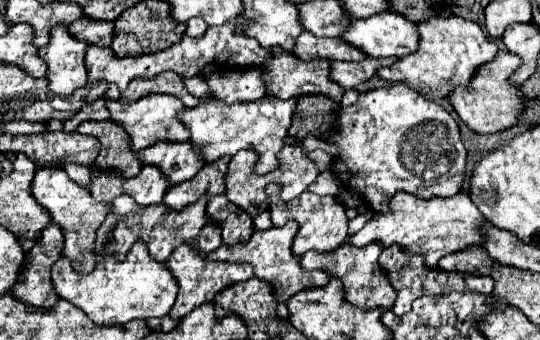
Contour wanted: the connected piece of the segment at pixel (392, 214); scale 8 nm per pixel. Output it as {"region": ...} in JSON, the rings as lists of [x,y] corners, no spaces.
{"region":[[[459,193],[453,197],[435,197],[435,199],[419,199],[415,195],[395,195],[389,201],[389,213],[375,213],[361,231],[347,239],[353,247],[365,247],[369,243],[381,243],[383,247],[397,245],[405,255],[421,255],[425,267],[435,269],[437,261],[449,253],[465,251],[471,245],[479,245],[479,233],[475,227],[483,223],[483,215],[471,201],[467,193]]]}

